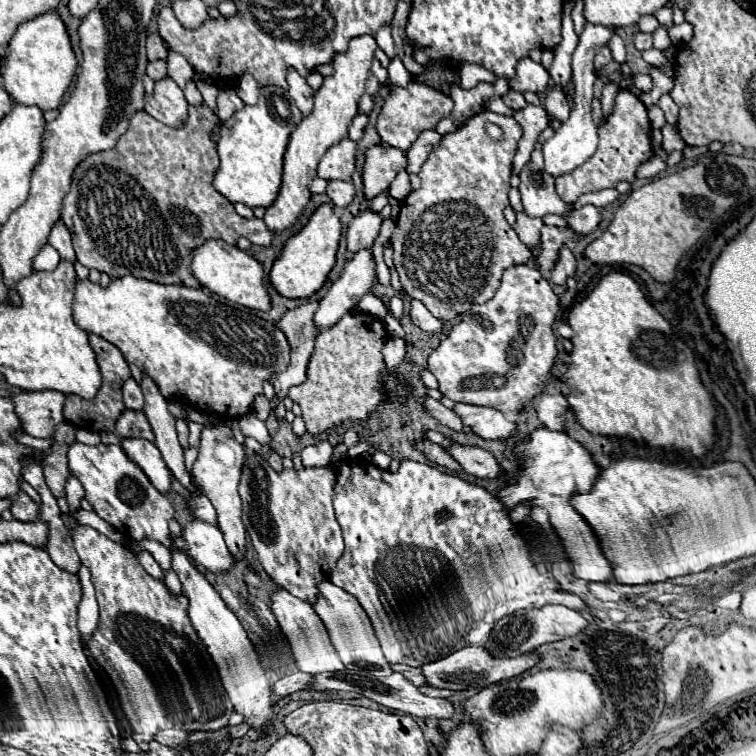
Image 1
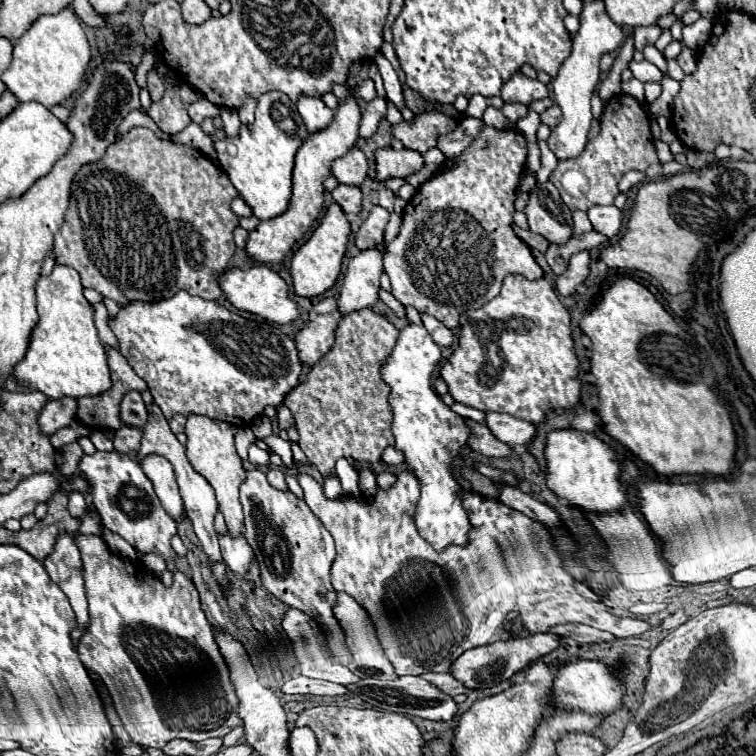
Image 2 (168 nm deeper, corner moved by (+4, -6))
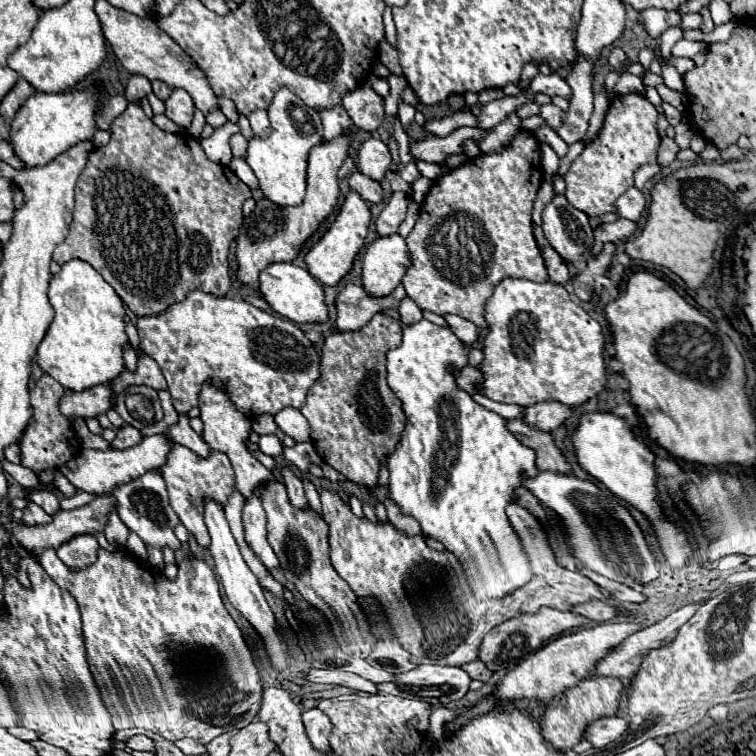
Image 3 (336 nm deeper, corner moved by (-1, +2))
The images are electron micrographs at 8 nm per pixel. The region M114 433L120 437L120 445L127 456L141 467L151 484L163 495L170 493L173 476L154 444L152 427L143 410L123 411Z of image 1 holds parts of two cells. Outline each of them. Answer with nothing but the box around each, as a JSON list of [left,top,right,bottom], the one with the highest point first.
[[114,409,155,442],[121,438,172,495]]

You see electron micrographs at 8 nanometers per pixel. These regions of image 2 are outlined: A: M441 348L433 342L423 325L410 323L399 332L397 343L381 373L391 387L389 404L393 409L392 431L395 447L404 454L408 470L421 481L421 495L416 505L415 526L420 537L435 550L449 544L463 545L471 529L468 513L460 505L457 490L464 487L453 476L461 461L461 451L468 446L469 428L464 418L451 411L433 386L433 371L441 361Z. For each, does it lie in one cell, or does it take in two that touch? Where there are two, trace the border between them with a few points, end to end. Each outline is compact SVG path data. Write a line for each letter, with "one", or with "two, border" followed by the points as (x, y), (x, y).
A: one

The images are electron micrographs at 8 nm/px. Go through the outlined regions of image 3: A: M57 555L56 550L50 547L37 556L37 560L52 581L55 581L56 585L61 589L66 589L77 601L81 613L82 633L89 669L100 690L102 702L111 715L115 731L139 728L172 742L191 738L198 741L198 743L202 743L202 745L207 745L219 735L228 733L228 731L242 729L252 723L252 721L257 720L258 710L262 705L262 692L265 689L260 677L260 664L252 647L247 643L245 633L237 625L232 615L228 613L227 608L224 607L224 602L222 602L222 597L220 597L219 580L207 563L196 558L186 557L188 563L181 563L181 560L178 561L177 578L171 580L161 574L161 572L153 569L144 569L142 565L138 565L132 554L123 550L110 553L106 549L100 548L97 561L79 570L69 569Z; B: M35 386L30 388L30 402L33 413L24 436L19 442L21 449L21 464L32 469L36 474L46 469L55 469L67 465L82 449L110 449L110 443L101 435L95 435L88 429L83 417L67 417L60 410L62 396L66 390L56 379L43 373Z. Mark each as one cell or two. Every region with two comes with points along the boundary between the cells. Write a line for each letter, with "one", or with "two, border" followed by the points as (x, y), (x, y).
A: one
B: two, border (71, 418), (73, 429), (82, 448)

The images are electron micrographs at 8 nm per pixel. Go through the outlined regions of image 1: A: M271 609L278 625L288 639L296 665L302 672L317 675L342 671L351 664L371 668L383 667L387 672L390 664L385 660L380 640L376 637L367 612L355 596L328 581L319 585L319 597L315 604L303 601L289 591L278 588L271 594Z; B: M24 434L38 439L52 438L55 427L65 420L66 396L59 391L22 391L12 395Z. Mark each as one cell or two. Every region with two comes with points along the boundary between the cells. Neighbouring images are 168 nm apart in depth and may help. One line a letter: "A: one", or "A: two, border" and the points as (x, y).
A: two, border (313, 604), (312, 608), (324, 625), (336, 655), (346, 665)
B: one

